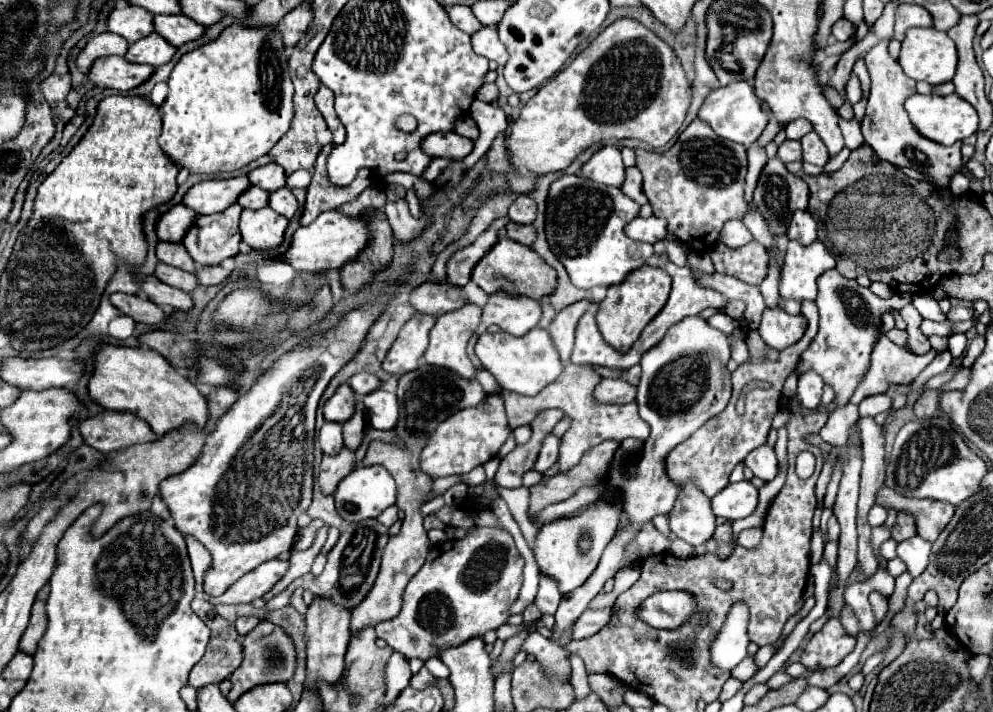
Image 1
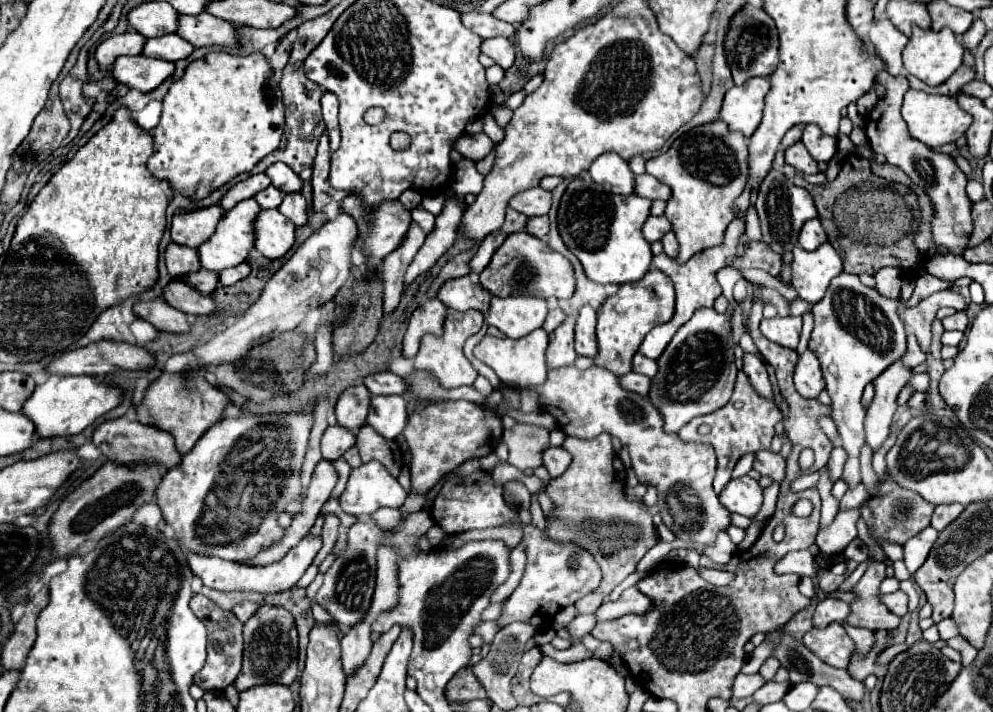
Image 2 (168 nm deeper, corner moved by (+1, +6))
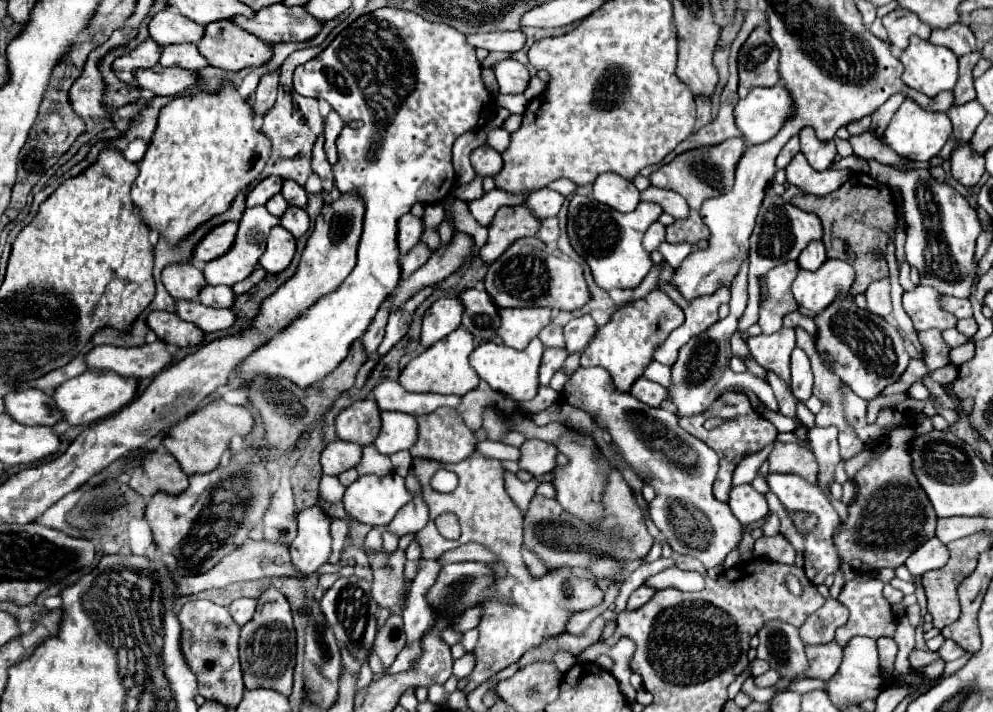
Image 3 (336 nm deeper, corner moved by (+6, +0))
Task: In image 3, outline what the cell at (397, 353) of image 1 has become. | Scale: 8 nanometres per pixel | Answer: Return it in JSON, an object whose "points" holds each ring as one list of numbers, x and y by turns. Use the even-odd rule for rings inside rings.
{"points":[[441,298,431,304,431,308,423,314,421,336,419,342,425,348,431,348,441,338,451,334,461,324,461,302,455,298]]}

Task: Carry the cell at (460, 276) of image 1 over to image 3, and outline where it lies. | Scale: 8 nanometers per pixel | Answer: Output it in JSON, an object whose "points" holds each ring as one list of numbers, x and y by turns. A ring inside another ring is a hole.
{"points":[[503,206,489,224,489,240,479,250,485,264,495,262,517,238,535,236,539,220,525,206]]}

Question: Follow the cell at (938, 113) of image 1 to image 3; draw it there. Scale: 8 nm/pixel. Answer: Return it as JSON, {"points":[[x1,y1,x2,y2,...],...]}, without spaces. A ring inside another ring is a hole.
{"points":[[907,98,901,104,901,108,893,114,893,120,889,122,883,138,885,138,887,146,893,148,897,154,901,154,909,160,927,162,927,160,931,160,933,156,937,156,941,152,943,144,951,138,951,134,953,134,953,124,951,124,951,120,945,112,923,110,917,102]]}

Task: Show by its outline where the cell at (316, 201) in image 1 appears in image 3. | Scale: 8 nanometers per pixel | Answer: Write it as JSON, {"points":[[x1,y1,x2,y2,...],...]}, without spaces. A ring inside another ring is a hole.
{"points":[[323,136,317,138,313,146,313,162,311,162,313,172,323,180,323,190,329,194,333,188,333,174,331,174,331,164,327,162,327,156,323,152]]}

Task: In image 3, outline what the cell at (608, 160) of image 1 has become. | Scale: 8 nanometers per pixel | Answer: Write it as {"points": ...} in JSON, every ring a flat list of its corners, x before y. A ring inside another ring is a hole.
{"points":[[605,172,593,182,593,198,619,212,629,212,639,204,639,190,623,176]]}

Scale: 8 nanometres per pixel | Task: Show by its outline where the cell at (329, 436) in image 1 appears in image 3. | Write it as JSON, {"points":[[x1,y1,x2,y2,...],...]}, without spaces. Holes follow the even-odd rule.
{"points":[[339,438,329,442,321,452,323,474,329,476,339,476,345,468,357,466,357,460,361,460,361,446]]}

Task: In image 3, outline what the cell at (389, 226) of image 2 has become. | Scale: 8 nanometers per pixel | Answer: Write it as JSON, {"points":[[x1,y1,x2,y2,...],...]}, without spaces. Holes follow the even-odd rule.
{"points":[[405,214,399,218,397,228,399,228,397,230,397,246,399,246,399,254,403,256,419,242,421,232,423,232,423,220,415,218,411,214]]}

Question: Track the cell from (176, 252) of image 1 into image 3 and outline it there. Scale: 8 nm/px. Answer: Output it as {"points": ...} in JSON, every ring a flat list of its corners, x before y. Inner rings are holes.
{"points":[[189,262,181,264,169,264,163,270,163,286,173,298,193,300,197,298,197,292,205,286,205,278,199,268,195,268]]}

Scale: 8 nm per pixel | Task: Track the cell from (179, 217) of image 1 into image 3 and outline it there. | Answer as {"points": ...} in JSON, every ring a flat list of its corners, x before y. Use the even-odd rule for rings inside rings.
{"points":[[223,222,219,226,211,228,195,246,191,262,201,268,209,260,225,254,229,250,229,244,233,242,235,232,237,232,237,222]]}

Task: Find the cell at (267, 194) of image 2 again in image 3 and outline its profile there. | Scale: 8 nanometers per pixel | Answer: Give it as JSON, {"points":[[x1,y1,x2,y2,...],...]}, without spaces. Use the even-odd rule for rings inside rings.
{"points":[[277,194,277,196,273,196,271,200,267,200,267,204,265,204,265,208,267,208,267,212,269,214,273,214,273,216,281,216,283,212,285,212,285,208,287,208,289,204,285,202,285,198,281,196,281,194]]}

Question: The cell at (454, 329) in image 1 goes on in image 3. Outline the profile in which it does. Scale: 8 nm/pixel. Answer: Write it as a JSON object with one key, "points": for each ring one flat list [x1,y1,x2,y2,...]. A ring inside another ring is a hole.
{"points":[[459,326,449,336,427,348,423,354,413,358,401,372,399,384,409,392,437,392,437,394,467,394,479,384,479,376,469,364,469,354,473,352,473,334]]}

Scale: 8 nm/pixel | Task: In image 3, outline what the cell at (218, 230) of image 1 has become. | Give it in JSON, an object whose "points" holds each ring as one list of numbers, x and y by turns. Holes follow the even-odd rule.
{"points":[[257,206,257,208,247,208,239,220,239,228,237,228,237,234,235,234,235,240,231,244,231,248,219,256,219,258,213,258,205,264,203,268,203,274,205,274,205,280,207,284,225,284,225,286,233,286,235,282,239,280,245,280,251,272,253,272,253,266,257,264,257,260,261,258,263,250,265,250,265,244,267,244,267,236,269,236,269,230,273,226,279,224,279,218,271,216,267,212,267,208,263,206]]}

